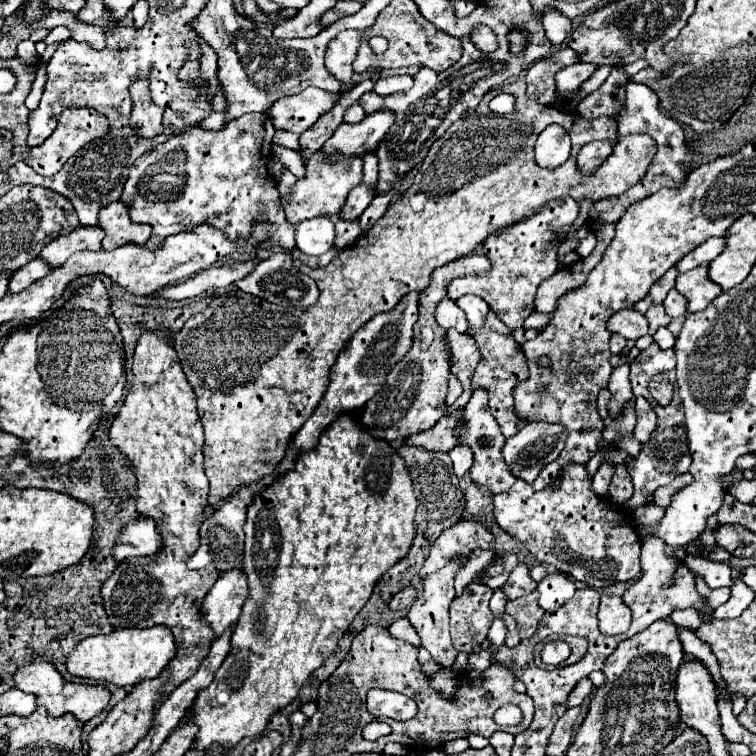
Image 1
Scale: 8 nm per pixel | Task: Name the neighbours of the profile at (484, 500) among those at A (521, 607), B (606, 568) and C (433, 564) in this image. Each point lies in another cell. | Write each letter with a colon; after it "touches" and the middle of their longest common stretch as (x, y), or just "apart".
A: apart
B: touches (492, 504)
C: touches (472, 517)

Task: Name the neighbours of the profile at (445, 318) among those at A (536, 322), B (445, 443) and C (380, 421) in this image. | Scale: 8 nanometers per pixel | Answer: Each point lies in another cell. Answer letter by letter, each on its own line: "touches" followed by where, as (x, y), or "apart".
A: apart
B: apart
C: touches (434, 314)

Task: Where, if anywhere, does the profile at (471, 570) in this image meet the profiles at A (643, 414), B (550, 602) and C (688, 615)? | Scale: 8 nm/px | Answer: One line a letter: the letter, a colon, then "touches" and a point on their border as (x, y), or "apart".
A: apart
B: apart
C: apart

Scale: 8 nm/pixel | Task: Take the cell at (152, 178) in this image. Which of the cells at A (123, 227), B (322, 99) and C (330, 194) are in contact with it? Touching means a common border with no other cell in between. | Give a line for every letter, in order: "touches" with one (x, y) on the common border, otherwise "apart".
A: touches (137, 222)
B: touches (272, 121)
C: touches (285, 215)

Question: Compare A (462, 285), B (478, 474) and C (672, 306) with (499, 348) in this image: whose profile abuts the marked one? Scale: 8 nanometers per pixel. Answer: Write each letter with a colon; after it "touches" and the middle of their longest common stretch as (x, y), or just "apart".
A: touches (500, 320)
B: touches (491, 411)
C: apart

